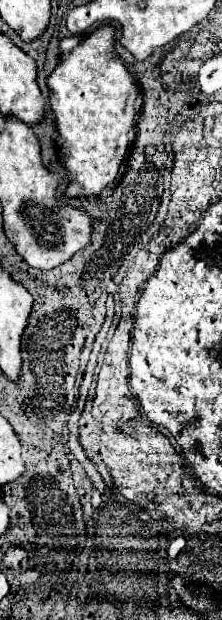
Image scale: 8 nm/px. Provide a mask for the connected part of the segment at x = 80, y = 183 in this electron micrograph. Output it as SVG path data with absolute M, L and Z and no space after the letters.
M101 26L85 36L47 78L49 104L61 138L61 156L69 176L65 198L87 198L111 184L131 144L129 130L135 120L135 98L139 94L133 74L115 54L115 28Z

